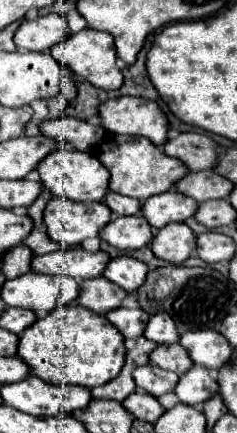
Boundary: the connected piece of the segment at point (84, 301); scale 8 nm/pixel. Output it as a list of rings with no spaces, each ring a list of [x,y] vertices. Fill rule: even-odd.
[[[95,277],[79,283],[77,303],[93,313],[105,315],[107,311],[117,309],[125,297],[127,293],[121,293],[121,289],[117,289],[111,281],[105,281],[105,277]]]

